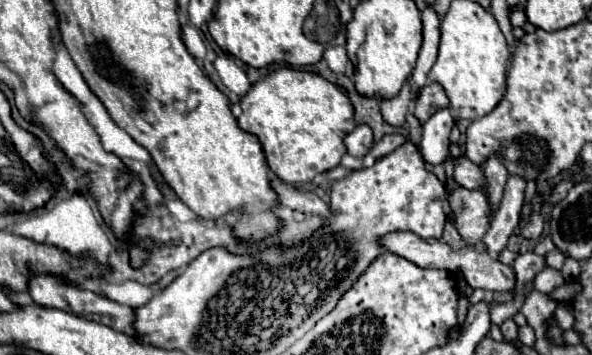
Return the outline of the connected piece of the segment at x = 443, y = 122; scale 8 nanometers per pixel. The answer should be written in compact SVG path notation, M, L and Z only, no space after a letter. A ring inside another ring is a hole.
M449 109L437 111L425 125L423 125L423 139L419 151L423 159L431 165L443 165L449 155L449 133L455 121Z

